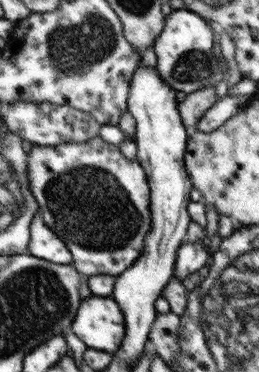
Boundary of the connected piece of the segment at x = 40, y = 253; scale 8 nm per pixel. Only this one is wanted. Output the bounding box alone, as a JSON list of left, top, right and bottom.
[28,213,73,264]

